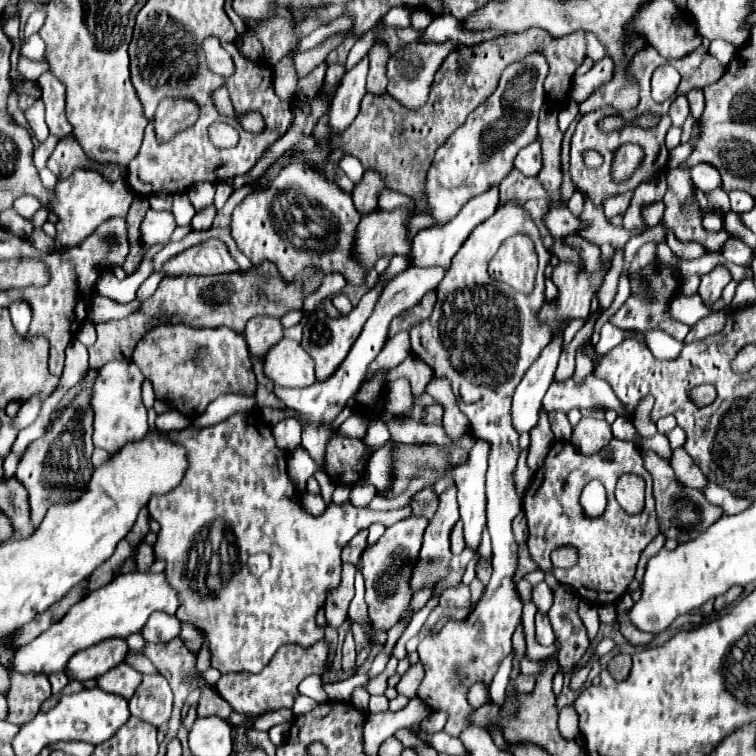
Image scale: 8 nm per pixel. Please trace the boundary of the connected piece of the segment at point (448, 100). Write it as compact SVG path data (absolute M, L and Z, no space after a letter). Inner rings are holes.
M451 14L435 18L431 26L419 36L419 42L423 44L451 42L457 50L453 50L437 70L435 80L431 84L431 96L425 108L419 108L417 112L405 112L405 108L401 108L401 104L397 104L397 100L393 100L389 94L385 96L365 94L361 100L361 112L357 114L355 122L343 132L343 136L333 136L333 148L345 148L349 154L359 158L365 170L379 172L385 182L385 188L421 200L425 172L433 162L437 148L445 144L445 140L467 120L467 116L495 92L501 72L509 64L521 62L531 52L543 54L549 64L549 74L545 78L547 102L551 106L557 106L559 102L569 98L573 74L585 58L585 34L571 32L553 38L549 36L549 32L541 28L529 28L513 36L509 34L511 32L495 28L465 30L463 22ZM459 46L471 46L471 48L459 48Z

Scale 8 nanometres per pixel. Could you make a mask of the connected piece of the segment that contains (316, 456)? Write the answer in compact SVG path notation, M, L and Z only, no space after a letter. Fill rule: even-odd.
M303 428L303 442L301 446L311 454L311 458L319 464L323 470L323 454L325 454L325 444L331 438L333 432L321 432L321 428Z

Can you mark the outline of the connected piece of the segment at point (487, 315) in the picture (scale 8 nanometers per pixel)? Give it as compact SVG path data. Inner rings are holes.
M509 200L509 202L501 204L497 208L497 212L489 220L485 220L485 224L479 224L469 234L469 240L465 240L465 244L461 246L461 250L453 258L453 264L449 266L445 280L437 288L437 306L435 306L431 318L413 326L409 332L413 354L417 358L421 358L425 364L429 364L435 374L451 380L457 404L459 404L461 412L469 418L473 434L491 444L489 458L487 458L487 530L489 530L489 536L493 542L491 580L487 584L483 598L479 600L475 610L465 620L447 622L437 634L429 634L417 648L419 660L425 666L425 678L417 690L417 696L431 710L443 710L449 714L449 720L445 726L445 732L449 736L459 736L459 732L469 726L467 714L473 712L473 708L467 704L465 696L467 696L471 684L475 684L475 682L489 684L493 680L501 660L511 652L511 636L513 636L517 624L521 622L521 598L517 592L517 584L513 582L513 574L517 570L517 542L511 534L511 522L521 512L521 496L517 494L515 482L513 482L513 472L515 472L517 458L519 458L519 434L511 422L511 398L513 398L513 392L515 392L517 384L521 382L521 376L525 374L525 370L533 364L533 360L537 360L541 350L551 340L551 328L547 324L541 324L537 318L539 308L543 306L543 290L545 290L543 270L549 264L549 258L551 258L551 252L543 246L543 242L539 238L539 230L535 226L535 222L531 220L529 212L525 210L523 202ZM517 232L525 232L533 240L535 252L539 256L535 288L531 294L521 294L521 292L509 288L507 284L493 284L491 286L491 278L487 274L487 262L495 256L497 248L503 244L505 238L515 236ZM443 302L447 302L447 322L445 322L443 308L441 308Z

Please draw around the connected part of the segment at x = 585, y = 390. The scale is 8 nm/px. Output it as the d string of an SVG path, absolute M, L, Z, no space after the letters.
M587 376L583 382L573 382L573 378L563 382L553 382L545 394L543 410L561 410L569 412L571 408L579 410L593 410L593 408L613 408L619 414L625 414L625 408L621 408L621 402L617 396L613 396L613 390L609 390L609 384L597 376Z

